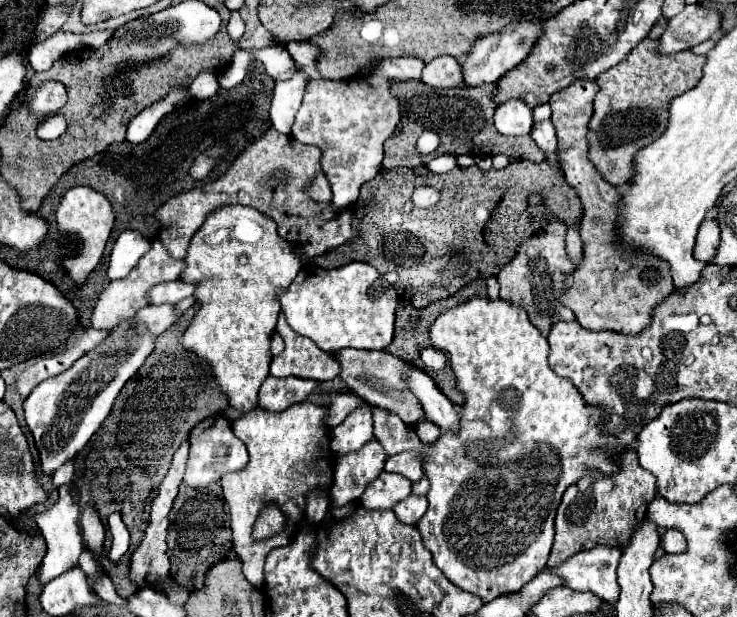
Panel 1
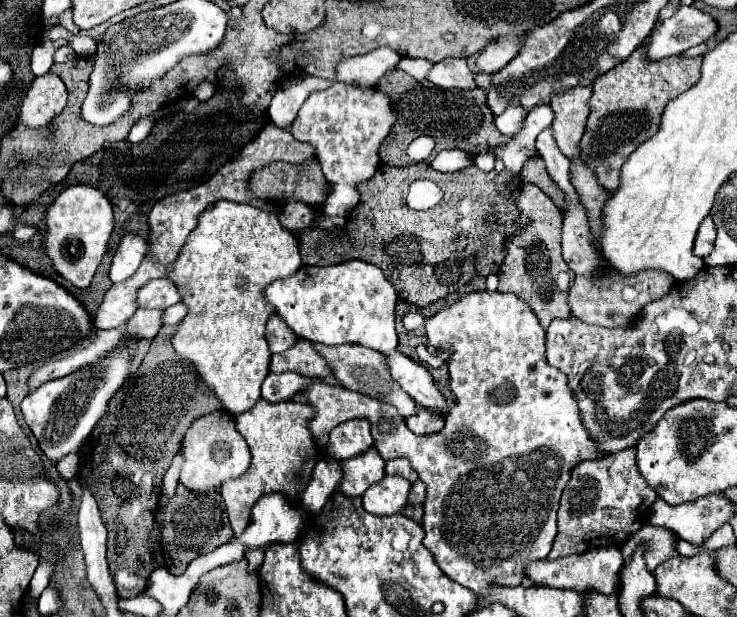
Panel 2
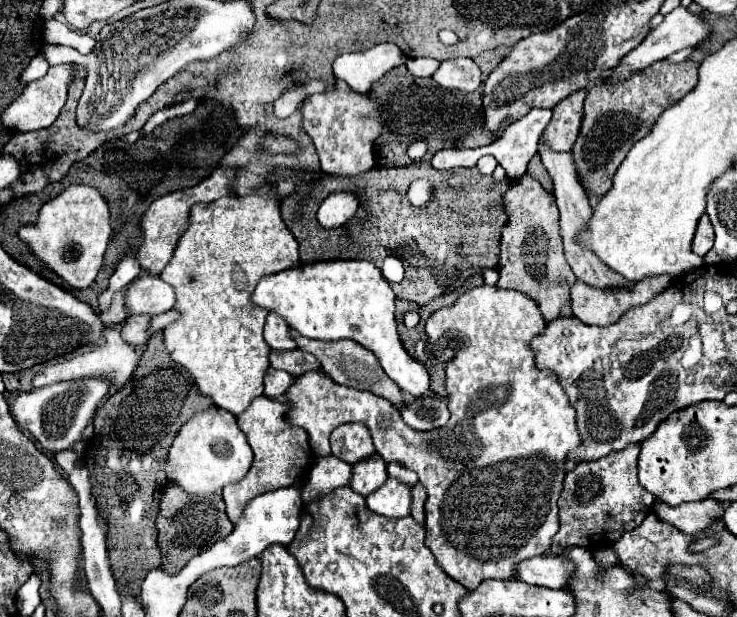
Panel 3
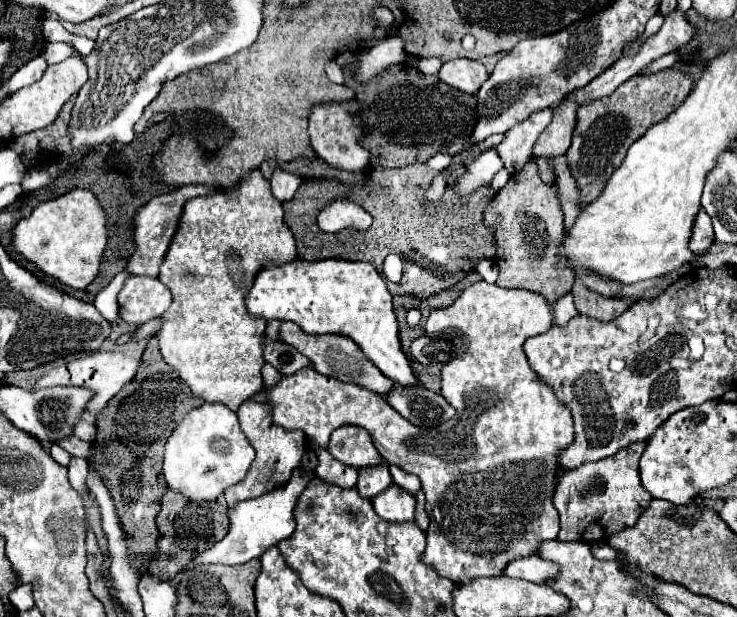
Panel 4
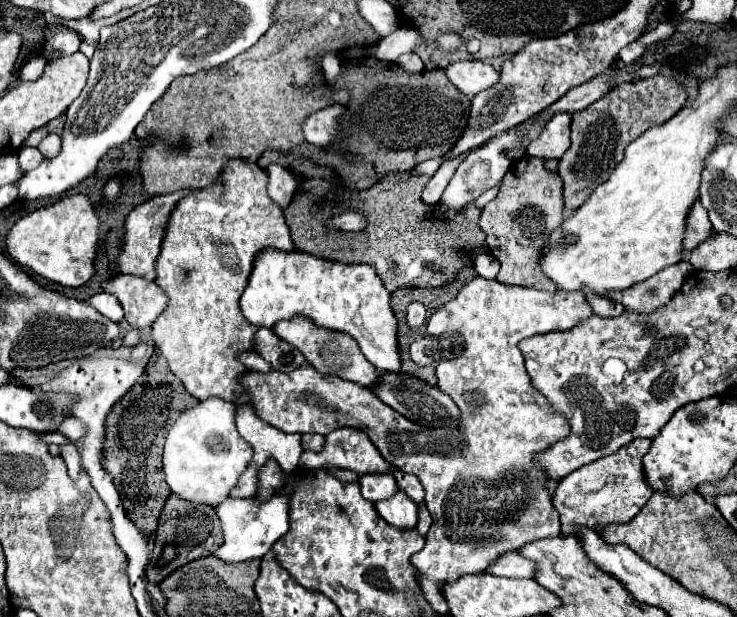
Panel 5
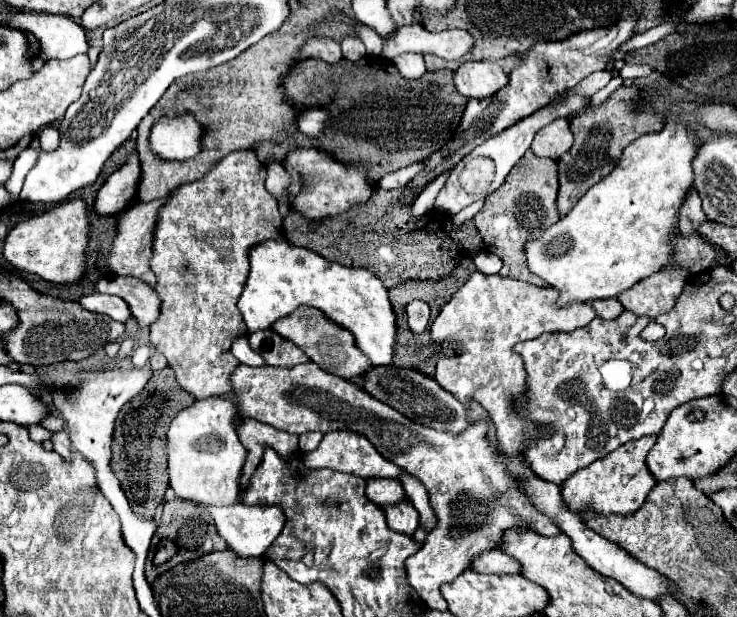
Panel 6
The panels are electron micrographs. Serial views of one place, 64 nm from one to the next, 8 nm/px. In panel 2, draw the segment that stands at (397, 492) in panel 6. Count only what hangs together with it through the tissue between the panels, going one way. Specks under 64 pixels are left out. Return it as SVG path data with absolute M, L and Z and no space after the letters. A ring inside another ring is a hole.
M370 448L368 452L352 460L342 460L340 464L344 470L344 478L338 490L346 496L362 496L368 486L380 482L386 476L384 460L380 458L376 448Z

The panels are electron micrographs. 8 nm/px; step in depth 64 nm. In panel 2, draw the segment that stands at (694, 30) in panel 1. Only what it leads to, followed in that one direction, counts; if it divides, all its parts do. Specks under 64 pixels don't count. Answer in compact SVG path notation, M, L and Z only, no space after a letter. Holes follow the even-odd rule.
M680 6L668 20L662 20L646 40L644 58L654 62L682 54L690 46L706 42L716 34L716 22L710 14L694 6Z

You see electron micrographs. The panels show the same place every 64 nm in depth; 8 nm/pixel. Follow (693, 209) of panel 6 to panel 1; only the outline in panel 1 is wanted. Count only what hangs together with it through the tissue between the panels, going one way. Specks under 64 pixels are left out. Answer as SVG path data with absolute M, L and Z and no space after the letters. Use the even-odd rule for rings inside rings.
M712 218L704 220L704 224L700 224L700 232L696 236L694 256L702 262L710 262L716 254L718 242L720 242L720 228L718 228L716 220L712 220Z

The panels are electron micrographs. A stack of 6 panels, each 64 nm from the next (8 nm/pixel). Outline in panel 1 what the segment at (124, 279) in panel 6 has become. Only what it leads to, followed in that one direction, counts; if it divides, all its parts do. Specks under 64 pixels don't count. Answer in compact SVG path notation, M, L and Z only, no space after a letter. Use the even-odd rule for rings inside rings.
M180 280L162 282L148 290L148 304L176 304L194 294L192 284L184 284Z

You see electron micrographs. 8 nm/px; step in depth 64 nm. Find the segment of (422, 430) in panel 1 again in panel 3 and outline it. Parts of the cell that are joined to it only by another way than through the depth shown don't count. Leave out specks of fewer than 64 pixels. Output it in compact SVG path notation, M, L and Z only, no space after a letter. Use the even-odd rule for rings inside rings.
M404 394L404 408L400 408L400 414L404 422L414 430L434 430L444 426L450 418L446 400L438 396L414 398Z

